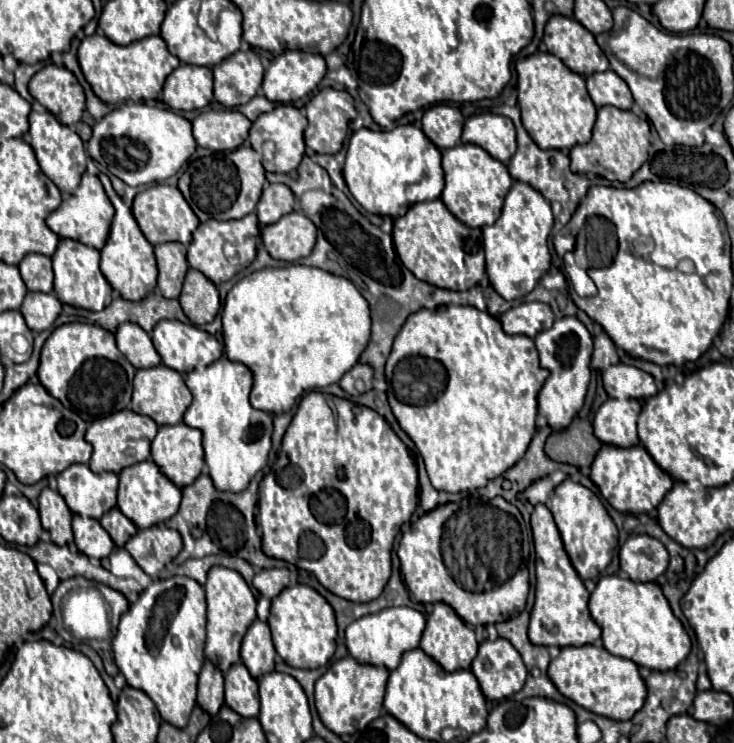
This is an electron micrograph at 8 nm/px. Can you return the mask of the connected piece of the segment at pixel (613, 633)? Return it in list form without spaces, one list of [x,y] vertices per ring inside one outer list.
[[[606,575],[598,581],[590,595],[590,613],[602,627],[604,647],[612,655],[626,657],[636,665],[656,671],[670,671],[676,669],[690,653],[690,637],[684,625],[672,613],[658,583],[640,583],[618,575]]]

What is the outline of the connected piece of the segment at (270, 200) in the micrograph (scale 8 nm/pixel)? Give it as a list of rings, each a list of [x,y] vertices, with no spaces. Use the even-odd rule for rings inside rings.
[[[272,183],[262,191],[262,197],[258,201],[258,207],[256,207],[258,221],[262,225],[276,223],[276,219],[292,211],[294,205],[296,205],[296,197],[292,189],[284,183]]]

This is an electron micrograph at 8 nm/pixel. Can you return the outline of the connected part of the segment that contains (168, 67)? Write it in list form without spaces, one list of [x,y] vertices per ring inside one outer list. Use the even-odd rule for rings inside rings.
[[[90,35],[78,47],[78,63],[86,81],[92,85],[94,93],[106,103],[120,101],[148,101],[158,99],[164,87],[166,77],[180,65],[180,59],[174,57],[160,35],[150,35],[130,45],[116,45],[104,35]]]

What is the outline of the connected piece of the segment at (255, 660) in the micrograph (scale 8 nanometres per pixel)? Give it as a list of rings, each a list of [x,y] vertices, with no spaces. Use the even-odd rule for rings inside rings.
[[[256,619],[248,627],[248,631],[242,639],[240,655],[242,655],[242,661],[254,679],[258,679],[258,677],[262,677],[274,669],[276,649],[272,645],[268,623]]]

